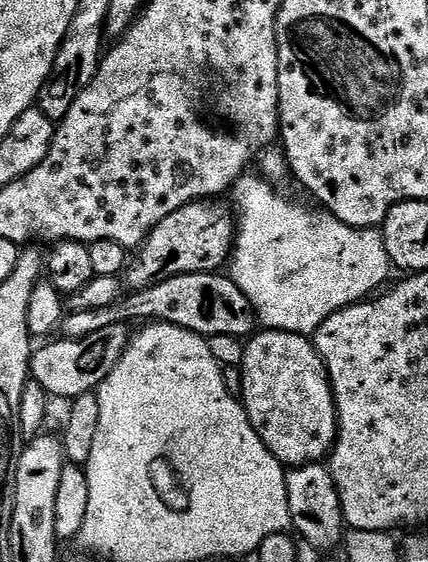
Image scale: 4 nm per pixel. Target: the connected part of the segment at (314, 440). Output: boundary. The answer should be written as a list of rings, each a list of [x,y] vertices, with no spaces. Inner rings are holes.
[[[276,327],[277,329],[269,329],[266,333],[257,331],[248,338],[245,346],[245,361],[239,367],[241,373],[241,389],[245,392],[243,396],[243,404],[251,423],[255,427],[255,431],[263,439],[263,443],[277,456],[277,460],[286,467],[296,467],[298,465],[311,465],[321,463],[328,458],[333,451],[333,444],[337,441],[337,401],[333,397],[333,385],[329,382],[329,371],[325,367],[325,360],[321,357],[321,352],[318,351],[316,344],[306,334],[289,333],[284,327]]]

